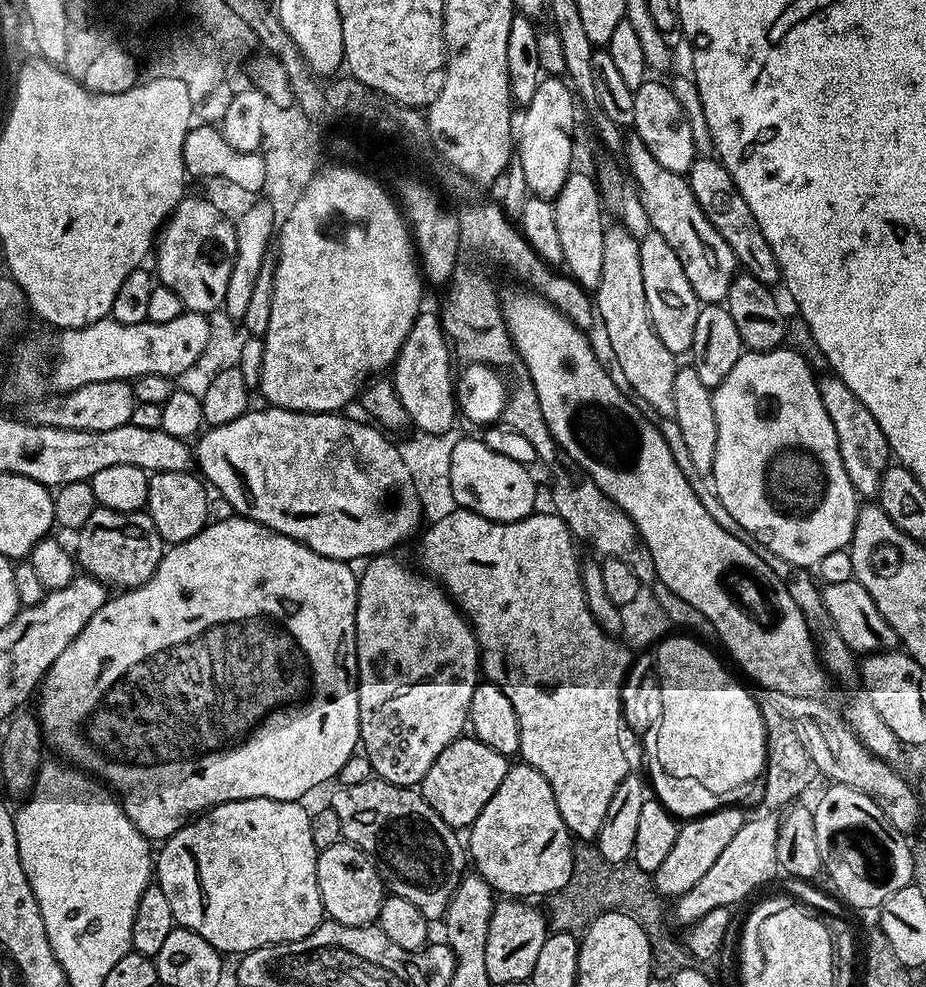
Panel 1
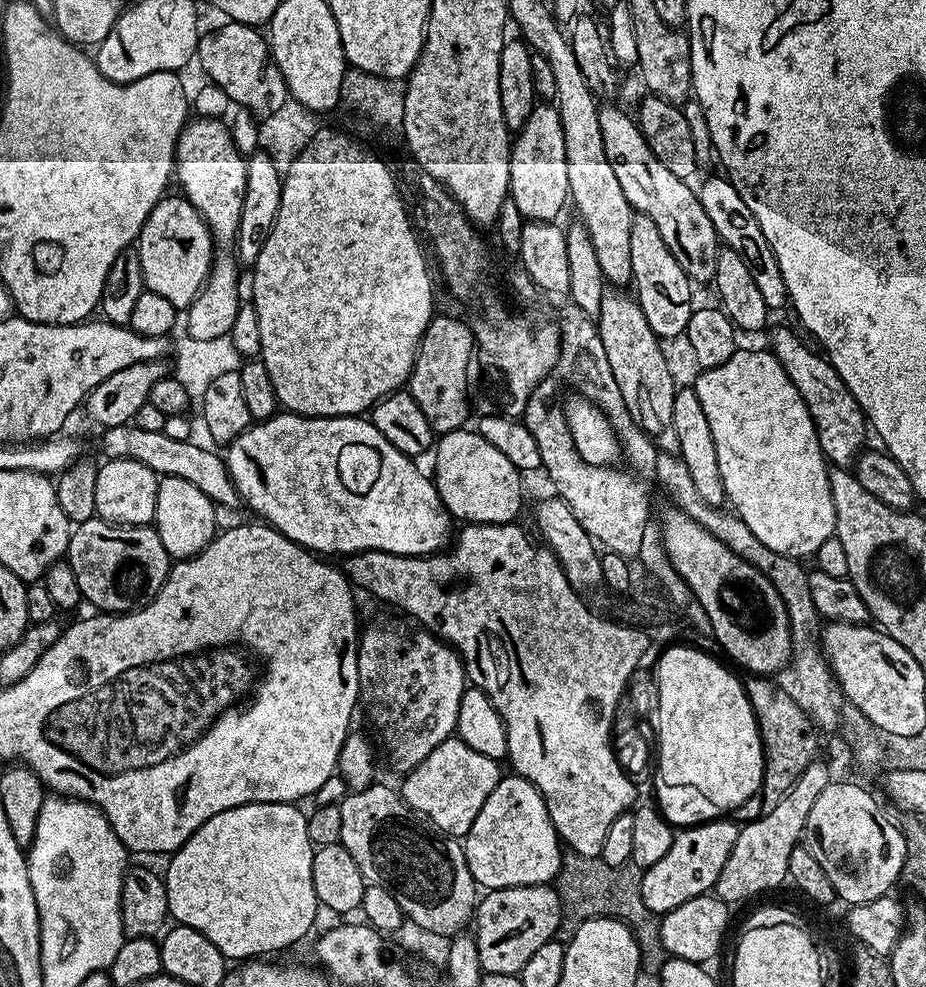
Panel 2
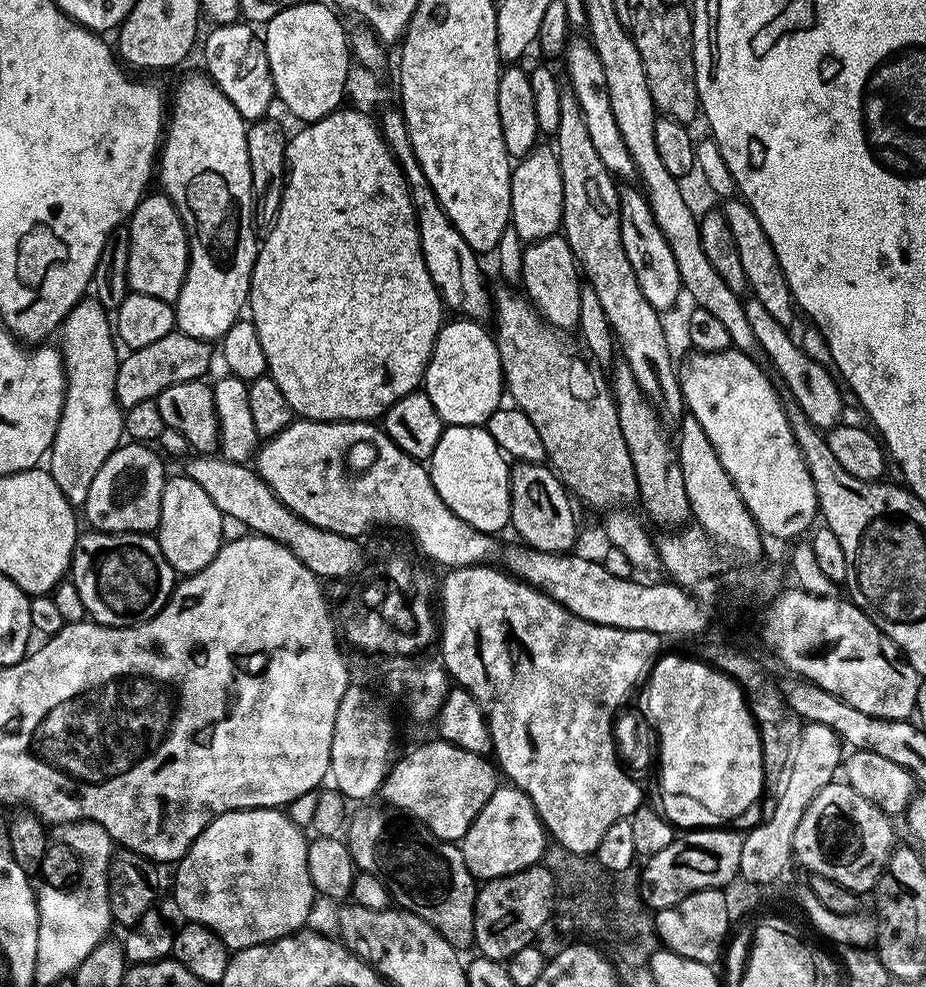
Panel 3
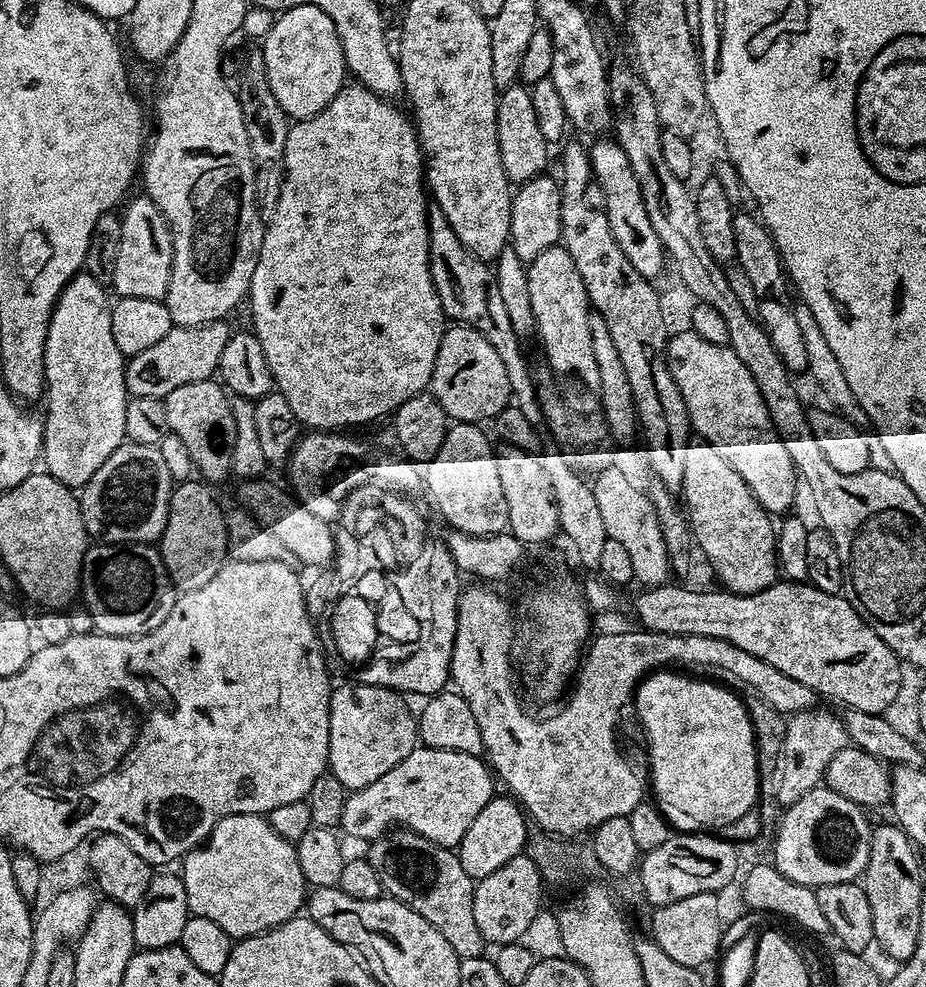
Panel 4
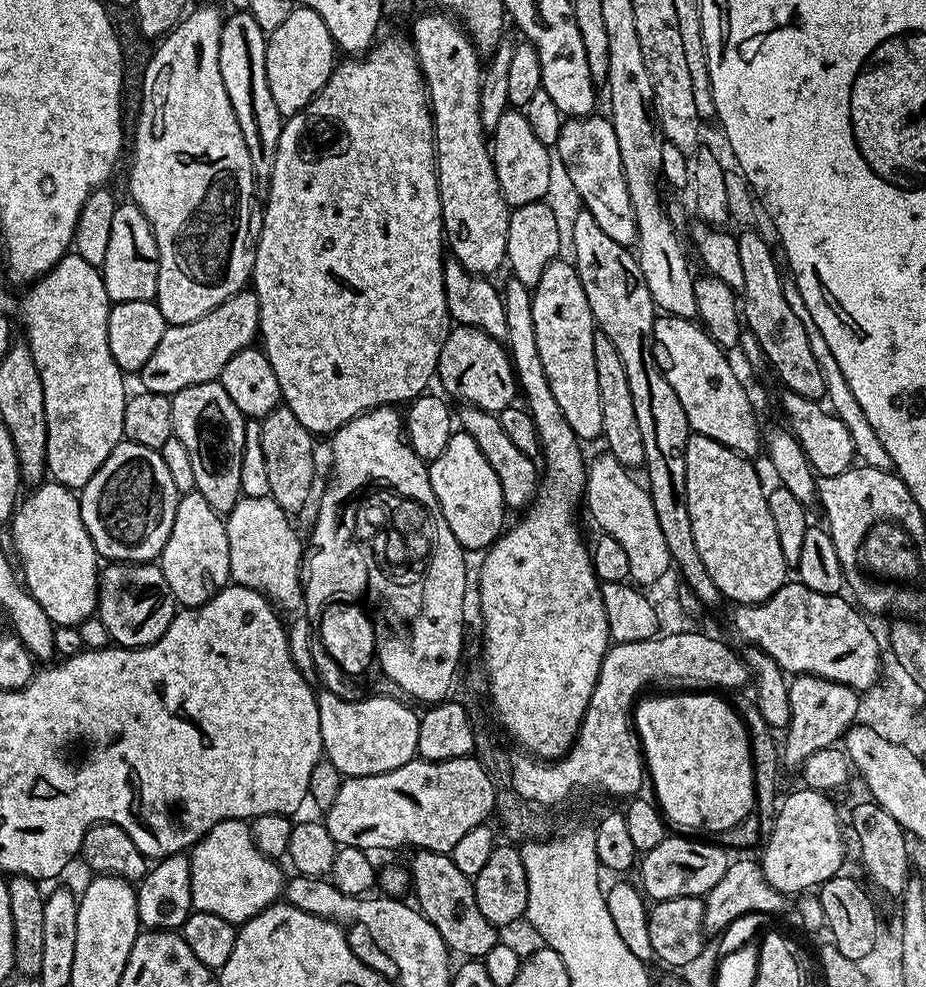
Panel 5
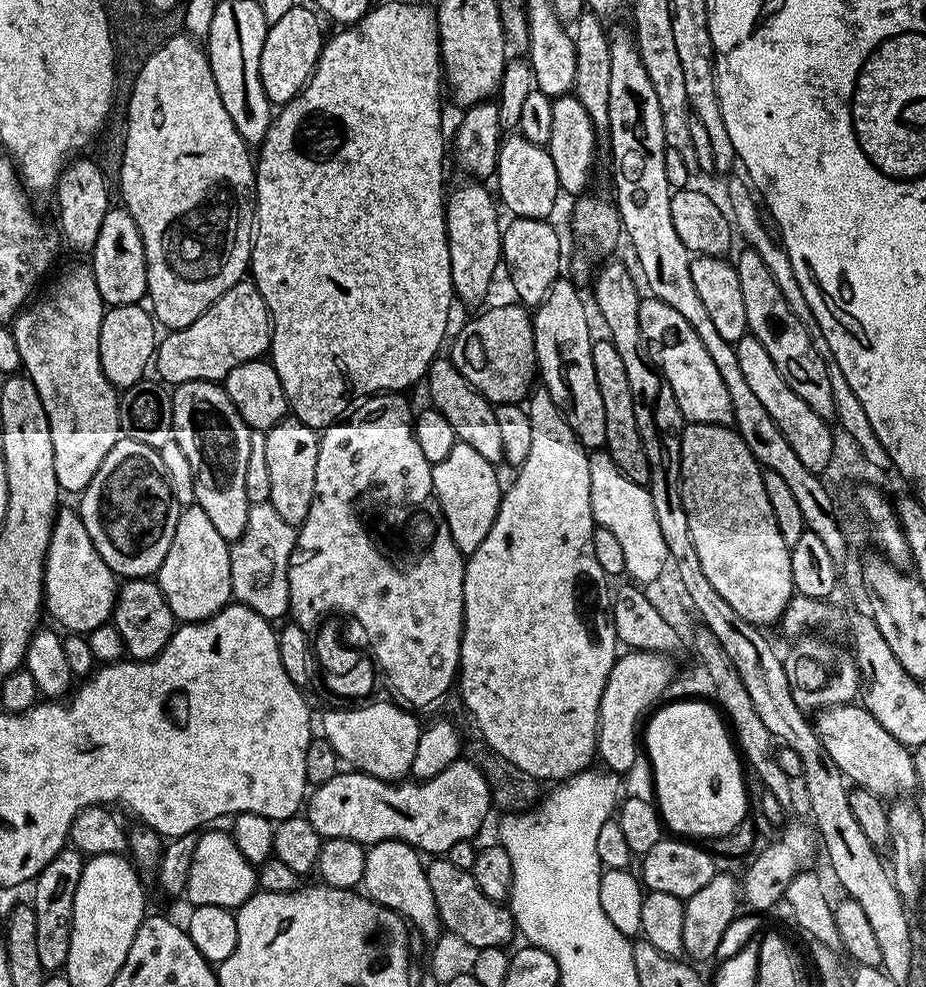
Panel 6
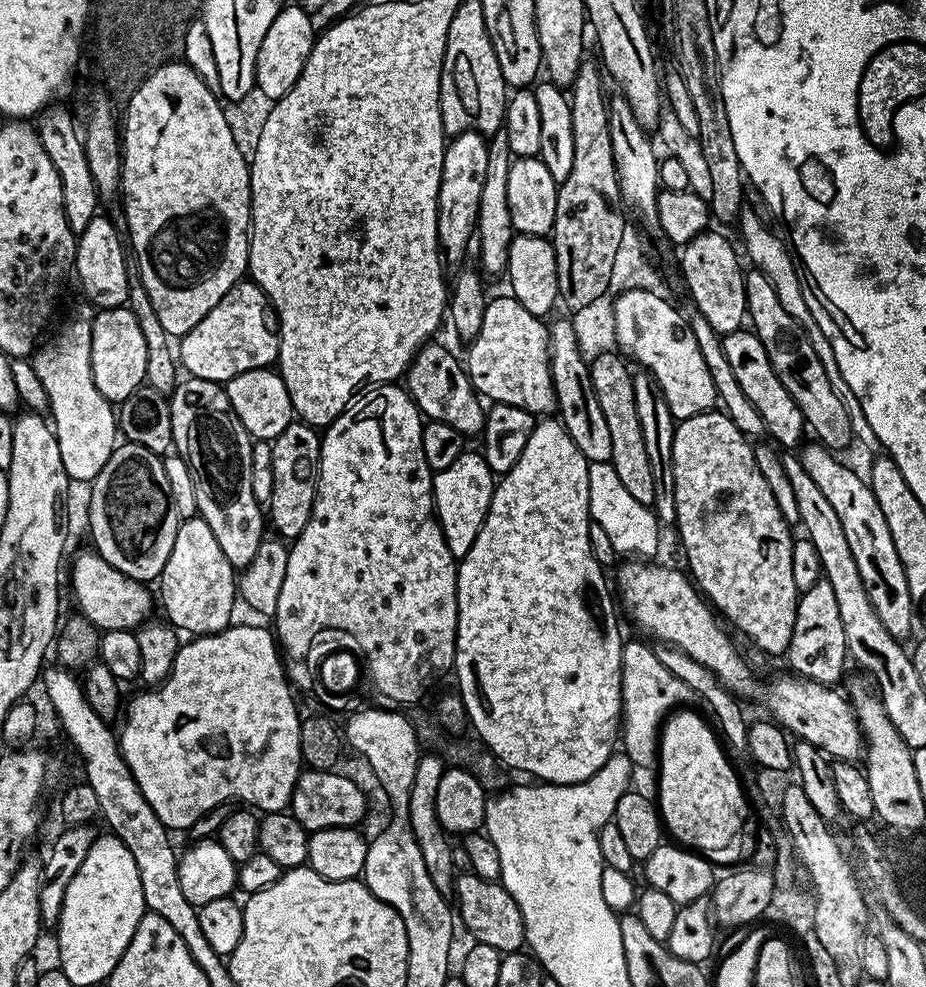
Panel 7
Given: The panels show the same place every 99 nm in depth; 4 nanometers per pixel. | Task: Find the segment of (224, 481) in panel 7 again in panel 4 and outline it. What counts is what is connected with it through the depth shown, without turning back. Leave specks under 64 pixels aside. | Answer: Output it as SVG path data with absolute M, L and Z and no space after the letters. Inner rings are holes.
M209 378L170 390L170 394L163 397L163 402L168 431L182 438L186 450L190 450L195 471L212 486L229 479L232 476L236 433L229 393L215 379Z

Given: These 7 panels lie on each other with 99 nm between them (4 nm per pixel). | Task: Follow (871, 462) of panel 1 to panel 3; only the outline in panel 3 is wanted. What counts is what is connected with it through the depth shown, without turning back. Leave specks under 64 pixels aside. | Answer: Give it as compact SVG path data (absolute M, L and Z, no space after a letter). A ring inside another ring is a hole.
M754 298L745 299L744 309L750 327L754 329L756 347L761 353L764 351L765 358L772 363L771 371L775 373L778 380L778 375L780 375L779 383L781 385L784 383L788 387L788 392L792 395L791 403L800 407L802 414L806 414L806 418L815 428L821 430L835 428L837 424L841 423L843 416L840 415L844 412L844 396L840 393L841 385L838 383L837 377L833 375L827 365L814 362L814 358L810 358L810 354L804 352L794 336L792 340L786 325L778 322L778 318L773 318L766 310L766 306L762 306L762 302L758 302Z

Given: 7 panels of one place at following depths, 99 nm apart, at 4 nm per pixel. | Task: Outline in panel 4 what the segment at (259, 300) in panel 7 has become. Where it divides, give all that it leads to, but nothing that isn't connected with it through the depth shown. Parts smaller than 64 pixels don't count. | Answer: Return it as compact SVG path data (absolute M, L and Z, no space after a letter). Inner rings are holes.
M215 320L209 324L201 324L198 328L173 326L161 340L150 346L150 350L142 350L142 354L131 357L124 365L124 381L129 397L163 398L170 394L170 390L178 390L178 386L215 377L220 366L222 350L226 350L226 342L230 335L230 328L226 325L224 320Z

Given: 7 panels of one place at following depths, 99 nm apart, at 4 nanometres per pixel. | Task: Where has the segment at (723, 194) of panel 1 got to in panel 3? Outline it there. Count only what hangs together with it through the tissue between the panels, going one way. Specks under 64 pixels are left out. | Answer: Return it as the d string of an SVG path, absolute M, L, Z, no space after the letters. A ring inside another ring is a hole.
M732 198L723 205L722 211L726 222L730 222L730 230L734 230L734 242L738 246L738 254L742 257L742 266L746 269L746 278L751 295L773 318L784 325L791 325L791 320L798 316L798 309L792 299L792 291L784 277L782 266L778 262L778 254L774 254L774 246L770 238L766 238L766 230L762 230L762 222L758 222L758 214L742 198Z

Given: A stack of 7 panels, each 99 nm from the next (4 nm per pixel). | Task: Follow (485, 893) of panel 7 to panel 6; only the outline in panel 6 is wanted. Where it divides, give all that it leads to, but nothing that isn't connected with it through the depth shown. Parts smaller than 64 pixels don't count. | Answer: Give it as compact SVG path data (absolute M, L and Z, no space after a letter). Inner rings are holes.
M446 858L433 860L436 861L427 865L427 872L443 927L477 949L508 946L512 936L517 935L511 911L503 903L486 898L486 894L478 890L478 882L474 882L469 869L454 866Z

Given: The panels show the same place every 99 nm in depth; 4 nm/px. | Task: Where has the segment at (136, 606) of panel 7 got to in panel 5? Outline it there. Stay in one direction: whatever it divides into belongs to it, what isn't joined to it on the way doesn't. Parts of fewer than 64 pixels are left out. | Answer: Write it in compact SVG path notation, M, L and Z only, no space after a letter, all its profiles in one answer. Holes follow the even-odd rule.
M44 482L33 488L36 489L25 500L23 497L12 513L10 529L12 528L12 544L16 547L15 559L18 561L25 588L36 599L38 606L46 610L53 624L61 628L74 628L96 612L96 597L102 571L101 565L96 565L98 553L80 517L79 495L64 484L55 482Z

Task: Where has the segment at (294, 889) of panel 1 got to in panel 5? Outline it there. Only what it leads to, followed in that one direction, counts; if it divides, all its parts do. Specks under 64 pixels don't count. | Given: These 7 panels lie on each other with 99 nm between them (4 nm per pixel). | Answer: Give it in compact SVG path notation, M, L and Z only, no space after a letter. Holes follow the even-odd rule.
M223 820L218 822L199 842L190 849L192 861L192 906L197 912L218 914L218 918L226 918L226 922L234 925L245 924L264 908L277 903L284 890L286 872L283 872L277 861L264 856L258 846L254 846L251 827L242 820Z

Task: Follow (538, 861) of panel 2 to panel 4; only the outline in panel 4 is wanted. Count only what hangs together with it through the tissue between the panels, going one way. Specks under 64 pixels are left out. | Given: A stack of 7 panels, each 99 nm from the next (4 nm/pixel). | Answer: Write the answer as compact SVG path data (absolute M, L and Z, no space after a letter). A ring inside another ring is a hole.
M493 795L491 802L482 806L482 814L478 814L474 822L470 822L470 830L466 830L462 842L458 845L462 870L466 870L466 874L474 882L486 878L486 874L494 874L498 866L506 866L510 858L525 851L530 831L526 813L515 799L504 796Z

